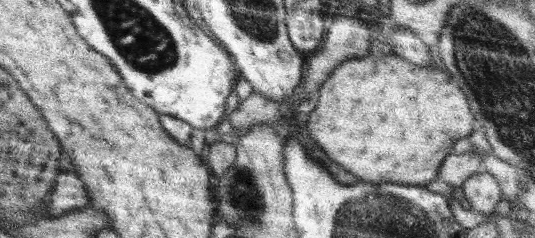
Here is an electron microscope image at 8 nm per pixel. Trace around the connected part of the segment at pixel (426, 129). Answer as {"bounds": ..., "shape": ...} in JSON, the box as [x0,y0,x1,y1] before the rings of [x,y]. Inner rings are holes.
{"bounds":[305,50,477,187],"shape":[[[377,50],[370,52],[369,56],[347,60],[335,67],[330,77],[320,85],[317,107],[307,115],[305,122],[307,133],[331,161],[347,167],[345,171],[361,181],[425,187],[436,179],[443,159],[452,153],[455,142],[467,138],[477,124],[459,85],[449,79],[451,77],[437,71],[435,65],[418,67],[397,55],[384,55]]]}

